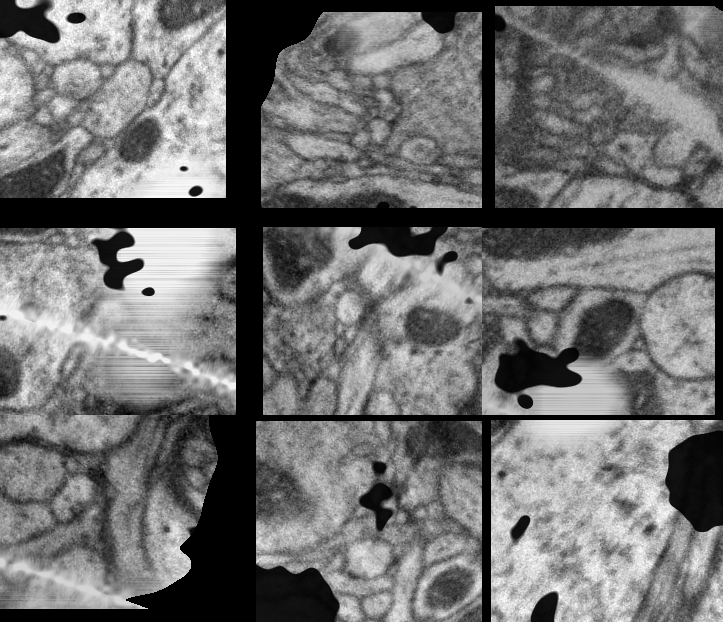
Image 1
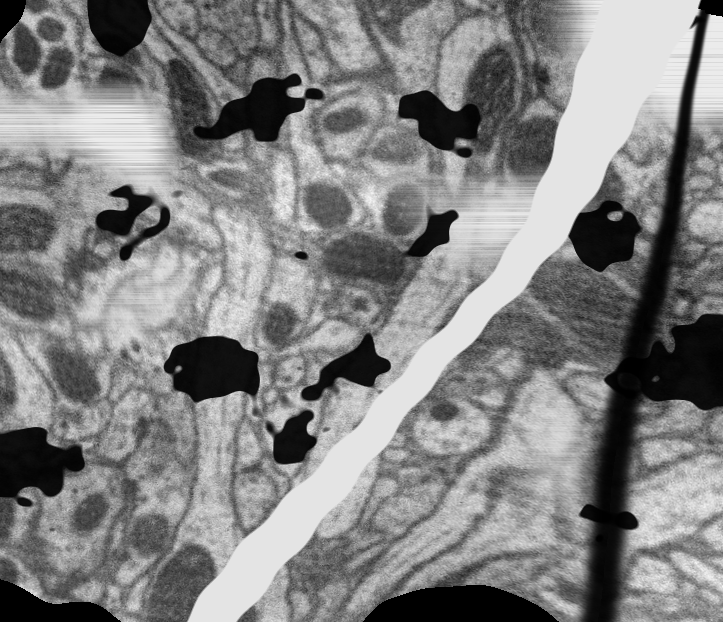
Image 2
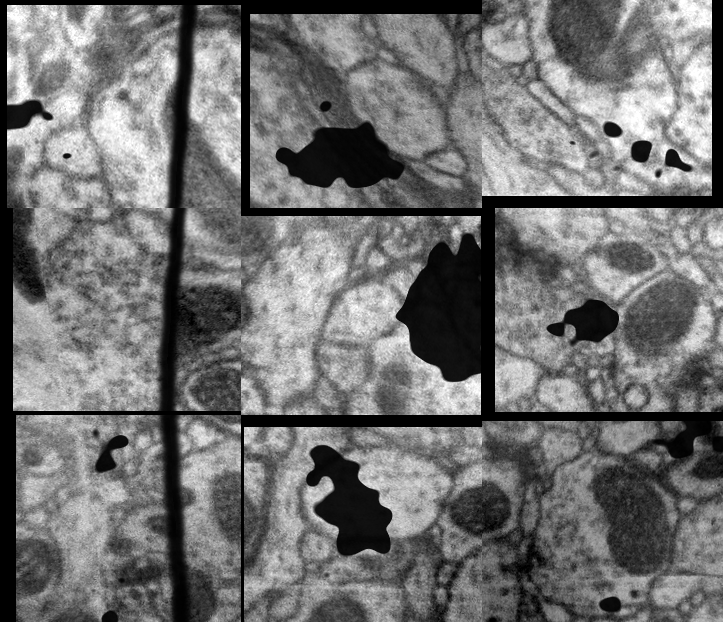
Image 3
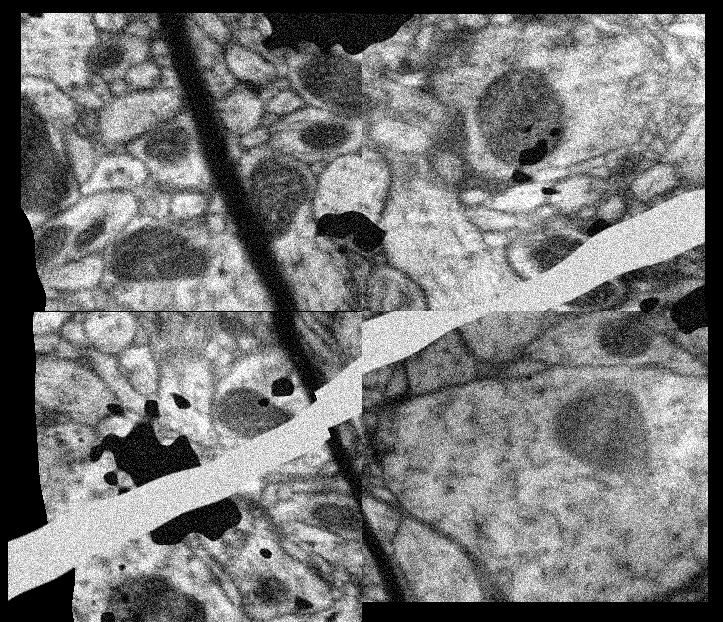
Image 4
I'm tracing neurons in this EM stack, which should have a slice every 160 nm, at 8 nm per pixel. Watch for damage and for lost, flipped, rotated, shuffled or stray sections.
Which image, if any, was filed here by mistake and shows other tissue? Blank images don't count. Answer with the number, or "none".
2

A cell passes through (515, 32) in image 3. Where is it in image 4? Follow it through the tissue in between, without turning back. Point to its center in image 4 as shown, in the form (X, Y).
(155, 615)

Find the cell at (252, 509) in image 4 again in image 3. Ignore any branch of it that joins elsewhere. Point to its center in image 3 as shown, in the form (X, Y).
(584, 14)

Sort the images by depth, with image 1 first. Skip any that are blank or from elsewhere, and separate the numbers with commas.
1, 4, 3

